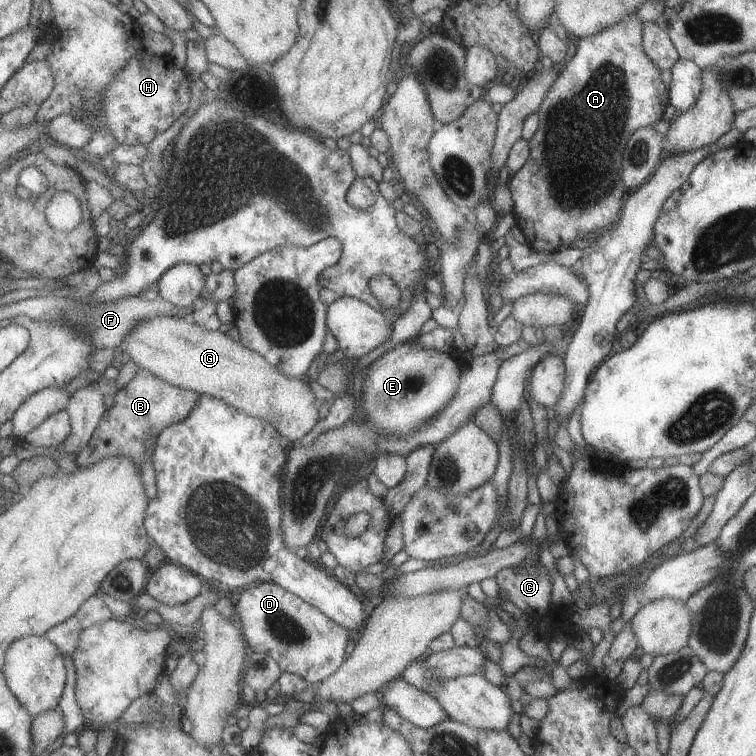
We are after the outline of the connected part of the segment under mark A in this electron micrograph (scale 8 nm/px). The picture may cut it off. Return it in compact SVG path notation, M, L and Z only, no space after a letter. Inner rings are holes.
M637 12L625 16L618 24L610 25L602 32L588 35L579 39L578 51L576 55L566 63L561 70L558 82L548 93L542 108L539 110L540 127L538 132L530 140L533 151L530 160L512 177L509 177L510 187L513 190L515 198L515 213L518 217L521 227L528 237L528 245L540 252L562 252L564 248L570 249L572 244L578 238L586 238L585 234L600 229L609 229L620 220L623 212L623 204L627 194L628 187L623 181L623 150L627 145L630 135L639 128L652 127L656 122L663 118L666 105L669 104L669 90L666 89L664 82L660 78L661 68L658 68L652 59L645 54L643 47L642 22L637 16Z

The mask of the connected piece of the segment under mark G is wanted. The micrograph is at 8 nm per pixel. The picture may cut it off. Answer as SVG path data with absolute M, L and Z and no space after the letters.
M155 316L144 319L128 333L122 344L131 360L141 369L151 370L160 378L179 387L199 392L201 395L212 395L224 399L228 404L246 411L255 417L272 421L279 431L292 442L299 442L320 424L319 401L314 395L312 386L304 378L289 377L275 367L263 354L238 342L229 332L220 329L208 330L198 322L190 322L185 317Z

